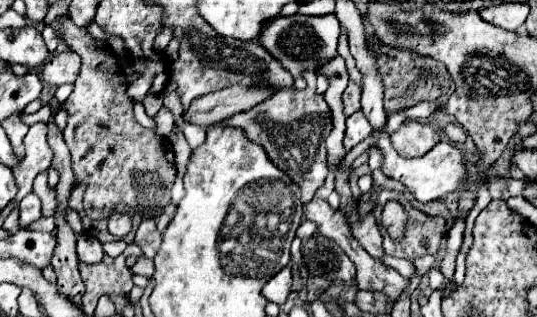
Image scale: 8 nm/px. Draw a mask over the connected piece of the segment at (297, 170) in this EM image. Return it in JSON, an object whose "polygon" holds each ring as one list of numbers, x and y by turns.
{"polygon":[[307,69,303,78,307,83,305,90,297,88,279,90,269,100,245,112,225,118,221,124,229,128,239,128,243,130,245,138,261,144,269,160,301,188,301,202,307,204,315,196,317,188,323,186,329,172,325,166,323,138,329,134,331,120,329,120,329,106,325,104,323,94,316,92,316,73]]}

